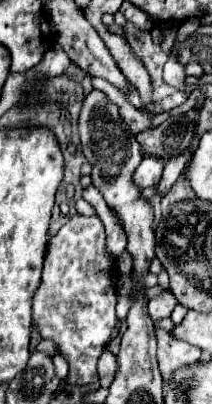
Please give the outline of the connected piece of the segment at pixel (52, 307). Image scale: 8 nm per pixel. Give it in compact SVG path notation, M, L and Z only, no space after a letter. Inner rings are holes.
M74 215L54 237L50 237L44 259L42 283L34 295L34 323L38 323L40 337L52 339L56 343L56 349L68 357L70 363L68 383L74 385L90 385L98 381L98 373L94 373L94 367L118 323L114 309L116 307L114 259L106 253L104 245L106 245L106 233L98 215L92 217Z

